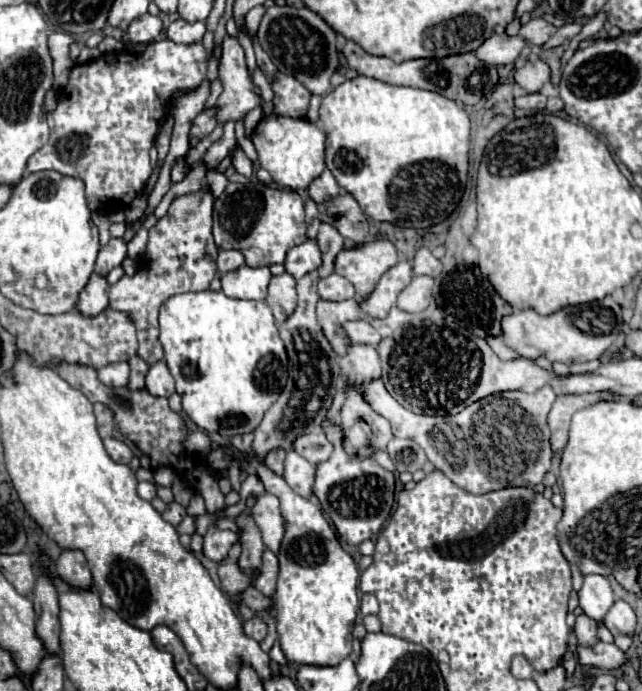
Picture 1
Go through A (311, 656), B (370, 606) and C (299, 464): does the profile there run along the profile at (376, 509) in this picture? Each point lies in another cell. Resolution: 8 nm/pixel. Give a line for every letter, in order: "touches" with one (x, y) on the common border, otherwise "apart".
A: touches (335, 530)
B: apart
C: touches (314, 478)

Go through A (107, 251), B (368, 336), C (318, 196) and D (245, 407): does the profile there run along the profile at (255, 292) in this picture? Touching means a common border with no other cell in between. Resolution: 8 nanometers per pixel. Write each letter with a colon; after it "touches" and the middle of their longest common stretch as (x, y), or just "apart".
A: apart
B: apart
C: apart
D: touches (239, 298)

